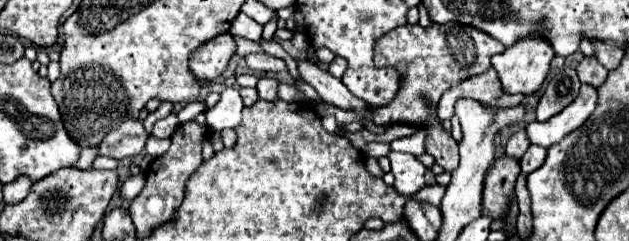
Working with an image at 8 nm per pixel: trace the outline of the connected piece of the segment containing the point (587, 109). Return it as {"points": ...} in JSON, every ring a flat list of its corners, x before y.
{"points":[[581,85,577,99,569,107,565,107,563,113,551,117,547,123,533,121,525,127,529,141,533,145,541,145,545,149,559,143,565,135,569,135,571,131,575,131,577,127,581,127,587,121,587,117,593,113,595,105,597,105,597,89,591,85]]}

